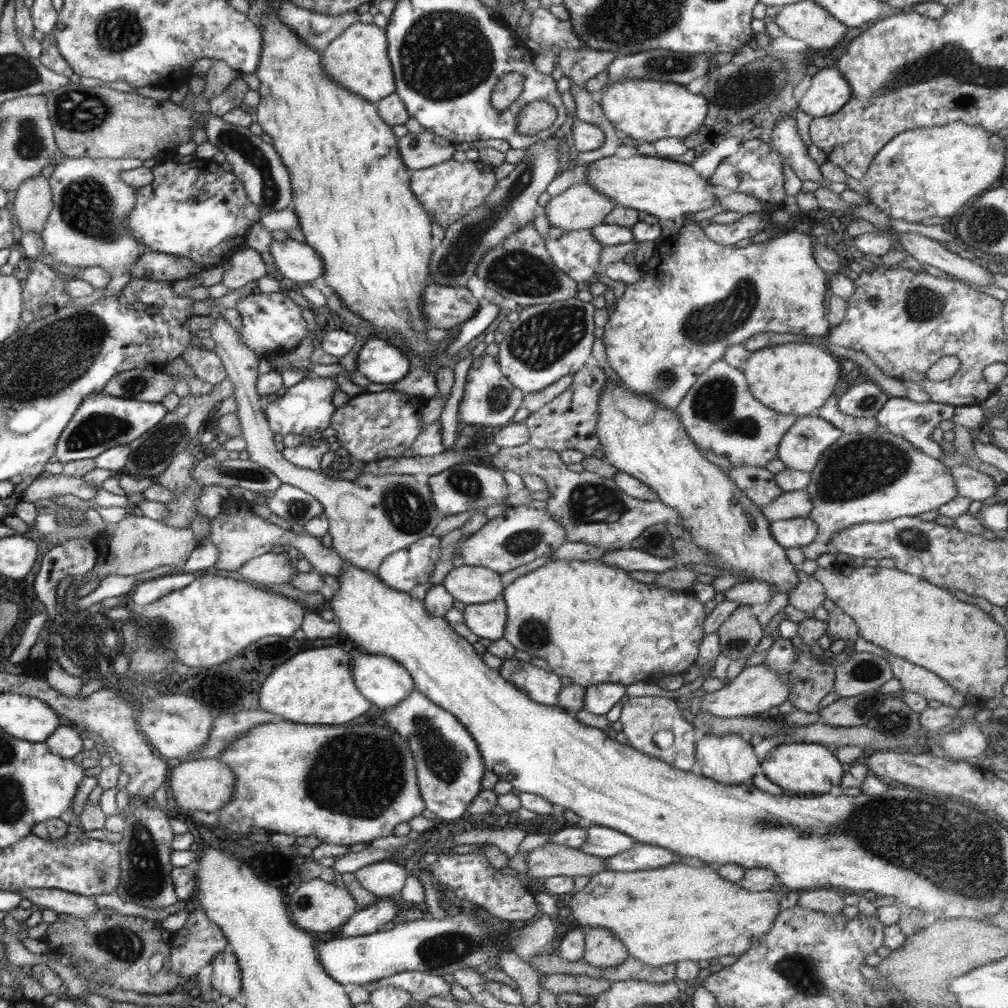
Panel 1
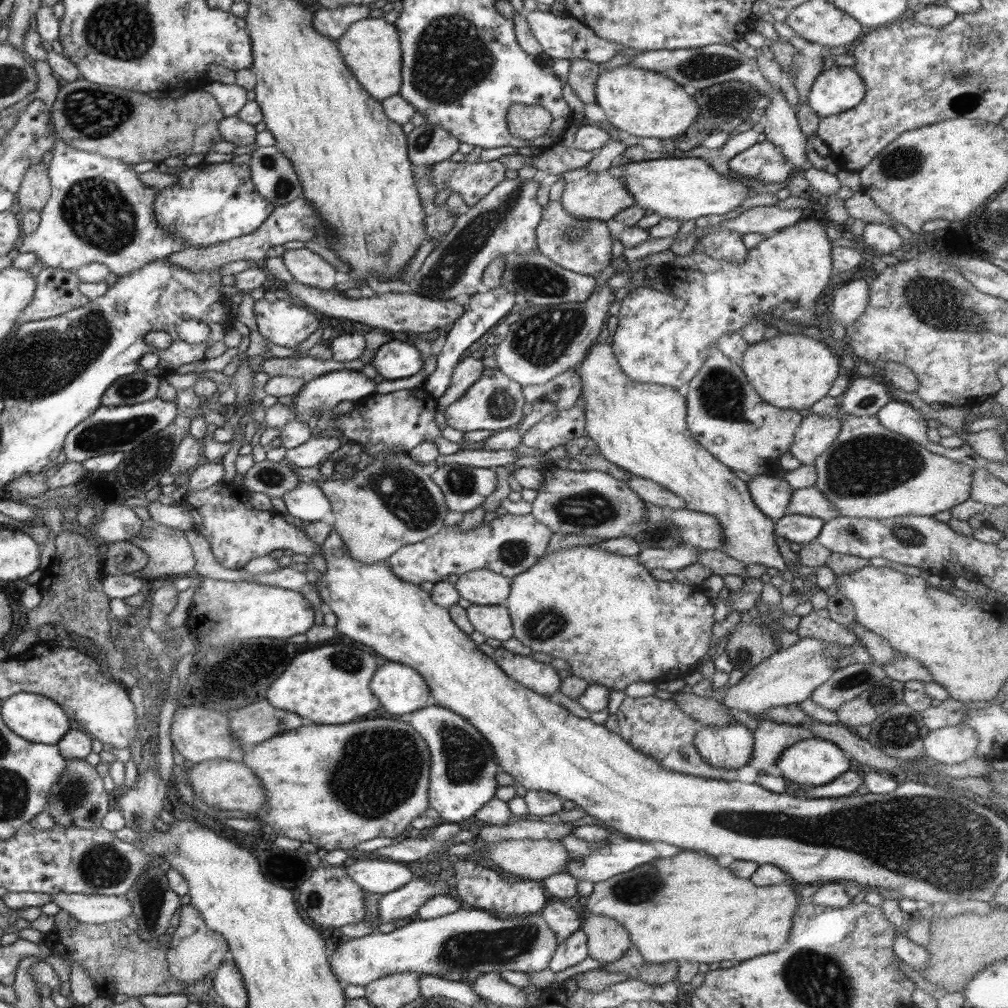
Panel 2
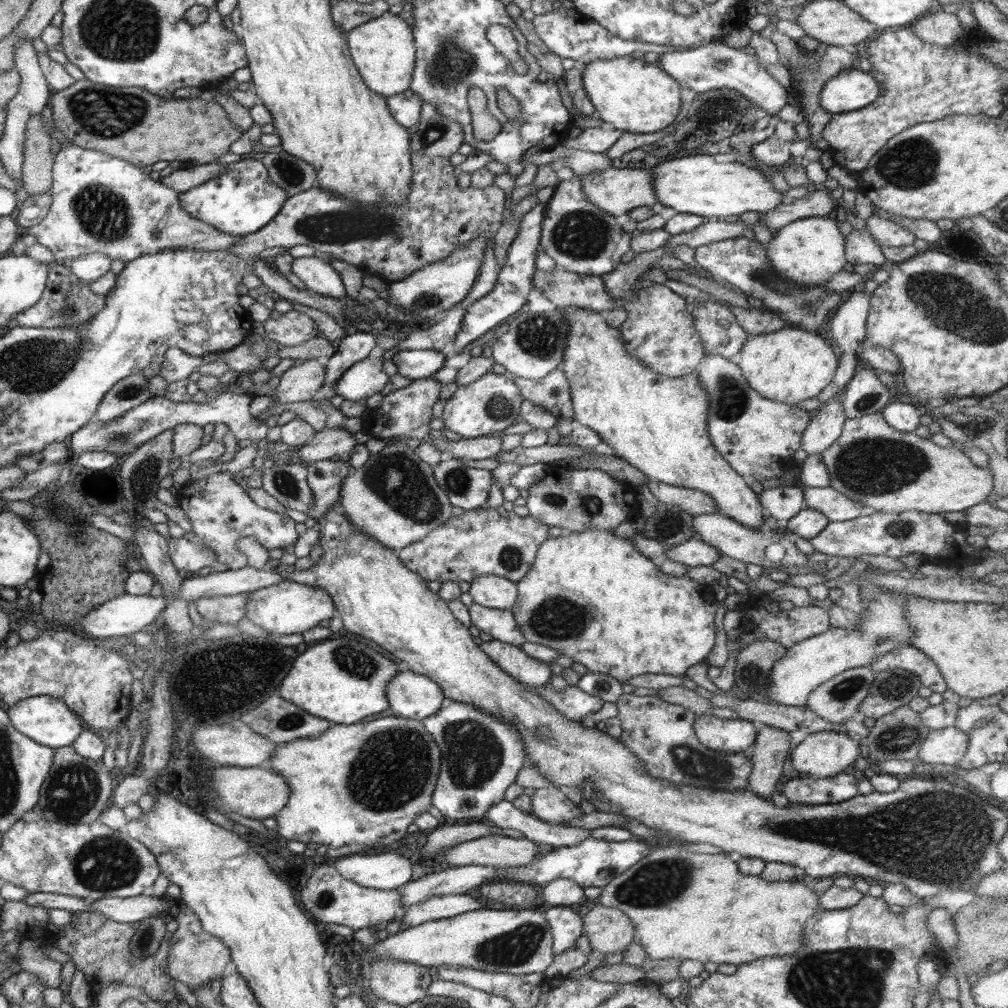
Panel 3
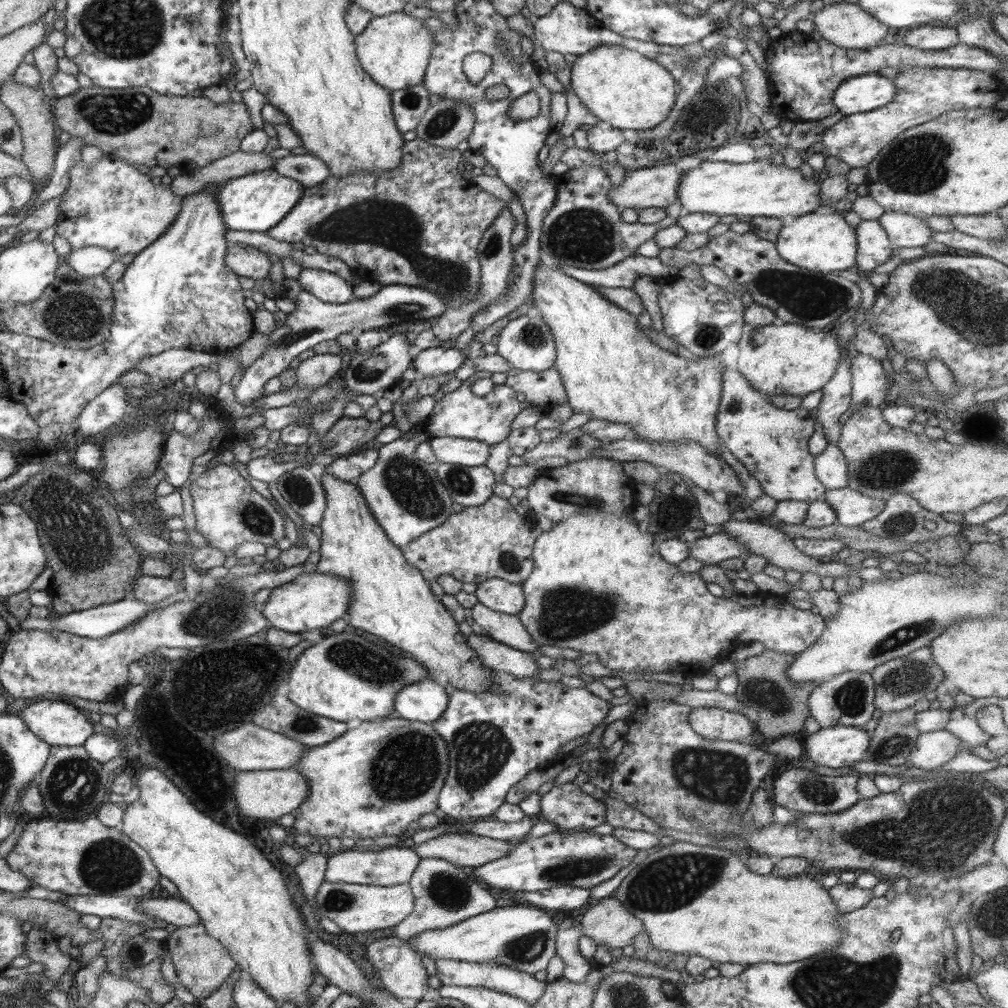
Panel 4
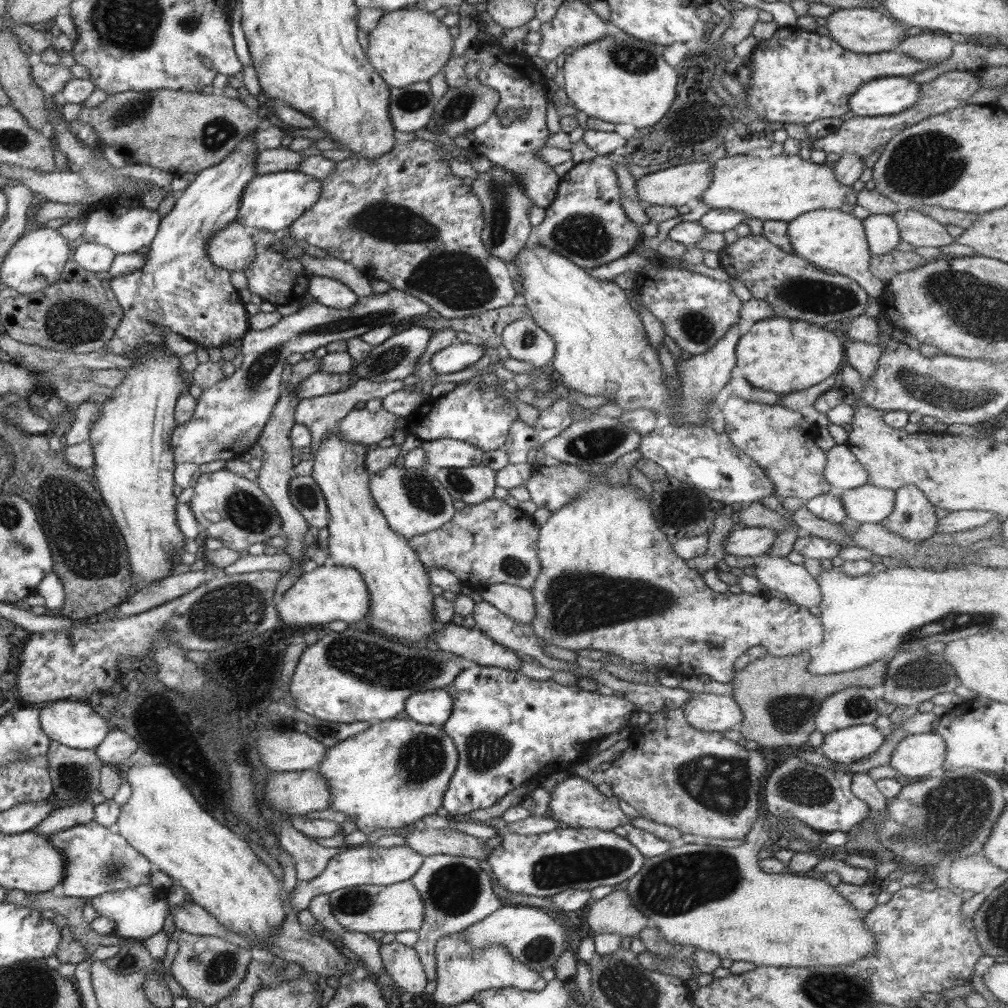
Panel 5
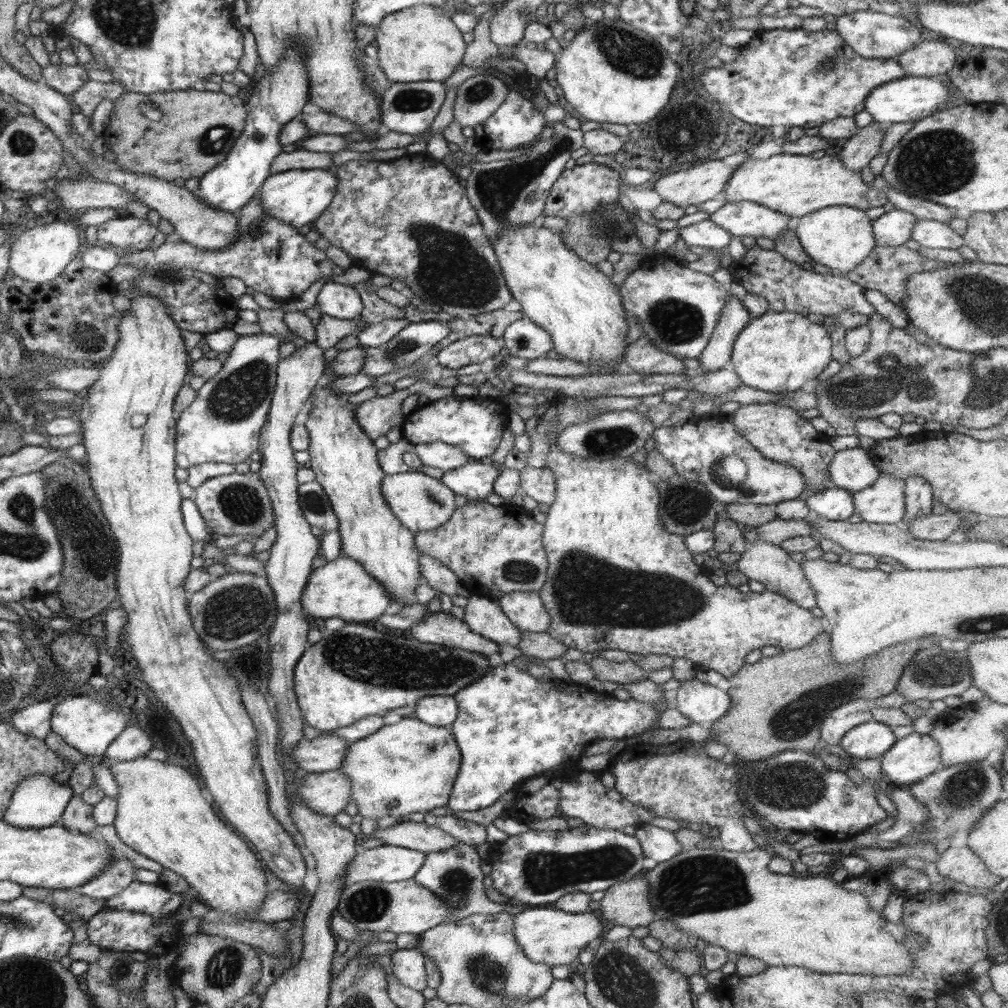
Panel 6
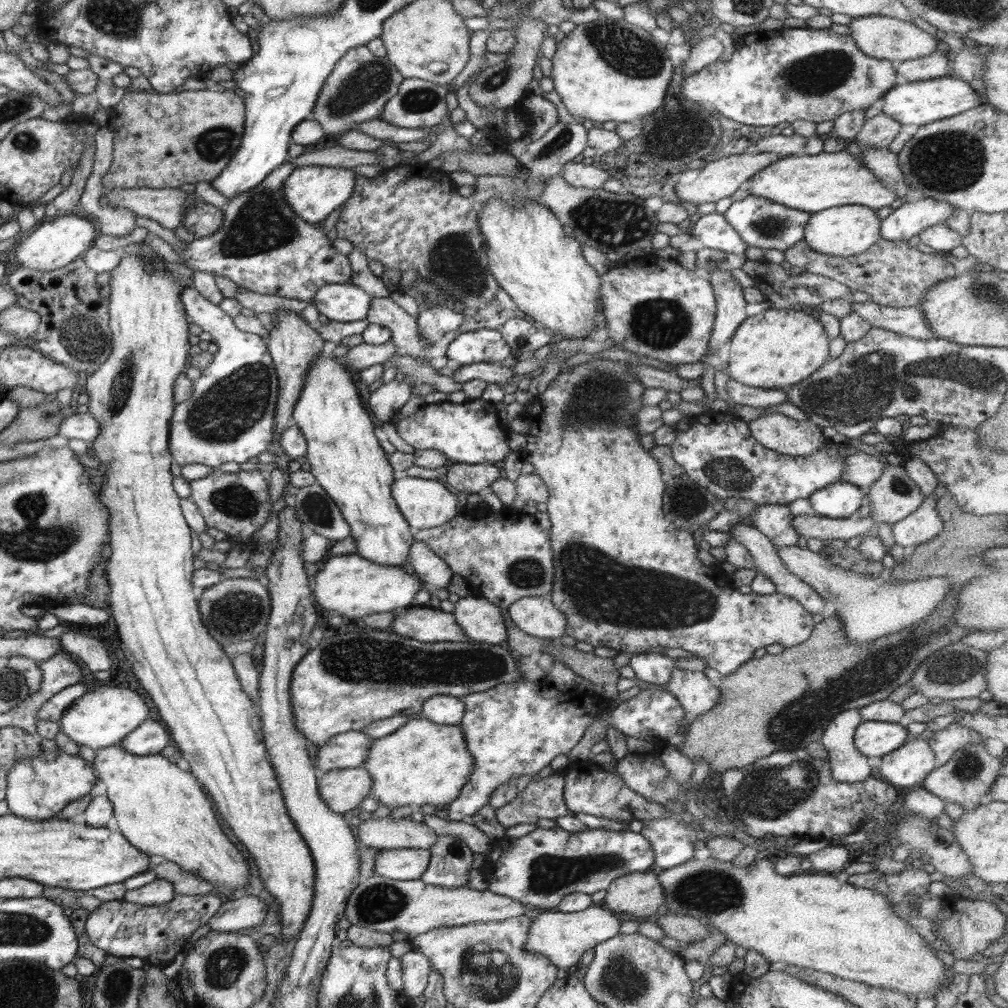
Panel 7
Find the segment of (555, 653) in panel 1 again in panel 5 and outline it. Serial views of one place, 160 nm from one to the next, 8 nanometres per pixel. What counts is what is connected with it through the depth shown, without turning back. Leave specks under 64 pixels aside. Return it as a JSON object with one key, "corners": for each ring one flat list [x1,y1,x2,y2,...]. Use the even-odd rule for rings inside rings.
{"corners":[[591,476,591,479,593,484,588,490,577,496,577,499,570,502,570,504,562,506,556,512,552,512,546,523,539,527,536,548,541,569,531,588,531,593,536,603,536,614,530,626,532,629,534,628,533,634,535,636,542,638,546,644,574,652,590,648,590,650,598,650,606,653,606,655,620,656,627,665,633,663,648,664,649,667,662,668,686,678,708,675,712,679,723,683,732,682,735,676,734,663,736,659,742,654,746,654,754,646,763,646,766,648,768,655,776,657,790,657,800,653,815,652,820,647,824,638,824,626,818,617,810,613,809,609,791,603,789,600,781,600,768,594,748,594,744,591,734,594,729,590,725,593,715,592,704,583,702,574,688,567,686,560,678,558,674,554,671,541,666,538,666,534,662,534,658,530,658,526,654,522,650,502,646,500,646,497,642,496,642,493,636,487,629,484,629,482,627,484,611,484,603,476]]}

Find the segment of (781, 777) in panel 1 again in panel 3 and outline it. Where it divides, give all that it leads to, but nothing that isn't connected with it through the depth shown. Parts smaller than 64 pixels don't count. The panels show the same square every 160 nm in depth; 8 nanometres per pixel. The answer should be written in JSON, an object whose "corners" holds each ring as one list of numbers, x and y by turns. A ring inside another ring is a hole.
{"corners":[[816,732,808,734,805,740,790,751,790,760,796,773,799,772,802,776,820,779,850,771,856,759,862,754,864,754,863,740,852,738,846,732]]}

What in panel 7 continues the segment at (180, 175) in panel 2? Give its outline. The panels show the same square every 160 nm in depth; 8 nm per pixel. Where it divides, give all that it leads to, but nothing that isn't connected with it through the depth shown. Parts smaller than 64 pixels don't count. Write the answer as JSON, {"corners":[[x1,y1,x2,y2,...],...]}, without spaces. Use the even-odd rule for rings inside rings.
{"corners":[[302,166,292,170,292,174,284,182,284,200,292,212,305,222,320,224,342,206,356,186,356,173,346,168,330,168,330,166]]}

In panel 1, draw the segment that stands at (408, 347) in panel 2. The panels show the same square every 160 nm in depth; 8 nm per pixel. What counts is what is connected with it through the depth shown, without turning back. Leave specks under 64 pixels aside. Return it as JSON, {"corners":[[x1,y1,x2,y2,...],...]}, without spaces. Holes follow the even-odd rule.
{"corners":[[369,335,356,356,356,370,378,384,392,384,402,380,411,369,408,357,386,339]]}

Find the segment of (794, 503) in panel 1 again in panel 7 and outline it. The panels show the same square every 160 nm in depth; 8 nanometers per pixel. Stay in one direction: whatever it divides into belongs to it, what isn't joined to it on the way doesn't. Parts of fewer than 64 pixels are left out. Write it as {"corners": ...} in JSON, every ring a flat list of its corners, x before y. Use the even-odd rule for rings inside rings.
{"corners":[[890,463,884,467,880,478,866,490,866,493,870,498,869,517,873,518,877,525,882,524,882,522,890,525,900,522,917,508,920,508,924,500,920,488,908,476,904,465,892,465]]}

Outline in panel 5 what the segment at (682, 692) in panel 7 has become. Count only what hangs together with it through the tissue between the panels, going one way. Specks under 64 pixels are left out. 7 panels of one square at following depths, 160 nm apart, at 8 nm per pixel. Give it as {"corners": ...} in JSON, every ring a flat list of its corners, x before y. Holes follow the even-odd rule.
{"corners":[[694,693,682,710,692,728,706,732,723,734,743,720,742,711,730,695]]}

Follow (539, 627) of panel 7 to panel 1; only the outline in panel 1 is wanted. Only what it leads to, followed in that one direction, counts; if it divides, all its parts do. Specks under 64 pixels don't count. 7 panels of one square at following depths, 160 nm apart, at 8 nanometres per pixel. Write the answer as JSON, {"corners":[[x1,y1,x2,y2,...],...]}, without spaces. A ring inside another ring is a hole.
{"corners":[[466,564,451,568,442,583,455,600,466,605,490,602,505,589,500,573]]}

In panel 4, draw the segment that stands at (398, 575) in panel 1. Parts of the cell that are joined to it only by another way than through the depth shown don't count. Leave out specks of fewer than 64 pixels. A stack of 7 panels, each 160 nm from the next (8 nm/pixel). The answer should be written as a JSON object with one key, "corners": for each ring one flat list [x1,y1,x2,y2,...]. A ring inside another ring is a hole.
{"corners":[[493,494,480,506,464,507,460,512,453,512,440,526,421,534,416,540,401,547,404,558,415,566,423,574,423,577,431,582,442,574,453,576,460,582,472,582,479,585,489,578,501,578,512,584,521,585,532,572,534,561,532,560,533,544,542,534,534,516,530,514,520,515,510,505,507,498]]}

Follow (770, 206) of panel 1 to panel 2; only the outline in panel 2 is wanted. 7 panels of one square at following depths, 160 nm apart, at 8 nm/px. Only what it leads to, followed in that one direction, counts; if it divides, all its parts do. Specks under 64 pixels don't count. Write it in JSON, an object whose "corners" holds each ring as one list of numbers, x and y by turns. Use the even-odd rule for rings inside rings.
{"corners":[[766,140,734,156,728,162,730,171,741,178,757,180,768,184,785,184,791,175,793,165,788,163,776,148]]}

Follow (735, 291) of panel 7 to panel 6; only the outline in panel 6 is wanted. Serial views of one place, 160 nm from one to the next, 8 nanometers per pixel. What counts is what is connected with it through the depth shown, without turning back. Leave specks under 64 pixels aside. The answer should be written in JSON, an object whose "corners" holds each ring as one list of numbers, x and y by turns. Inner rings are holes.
{"corners":[[728,294,728,300,718,324,700,356,701,373,720,370,728,364,731,360,733,343,751,319,752,316,743,302,733,294]]}

